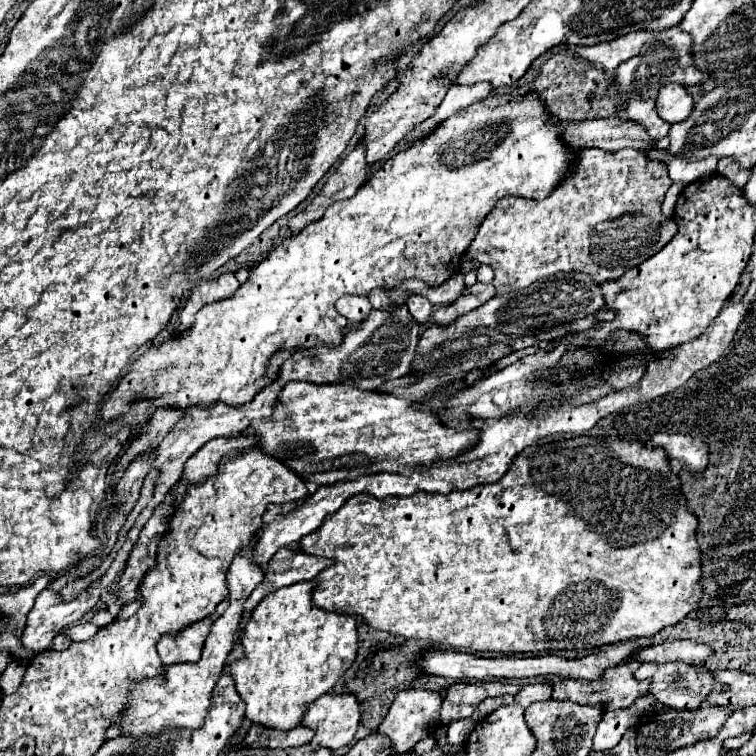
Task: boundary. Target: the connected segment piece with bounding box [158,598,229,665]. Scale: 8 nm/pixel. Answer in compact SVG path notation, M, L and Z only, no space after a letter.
M225 598L216 607L216 613L186 627L178 635L164 635L158 643L158 653L164 665L174 663L196 663L202 657L202 643L206 641L206 635L210 633L210 627L214 619L218 619L229 605L228 598Z

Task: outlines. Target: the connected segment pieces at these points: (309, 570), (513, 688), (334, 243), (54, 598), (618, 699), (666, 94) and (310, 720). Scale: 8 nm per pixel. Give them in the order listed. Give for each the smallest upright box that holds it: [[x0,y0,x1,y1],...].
[[242,547,334,627],[442,681,522,725],[112,95,578,409],[22,589,96,653],[552,663,650,711],[656,83,694,125],[302,695,360,749]]

